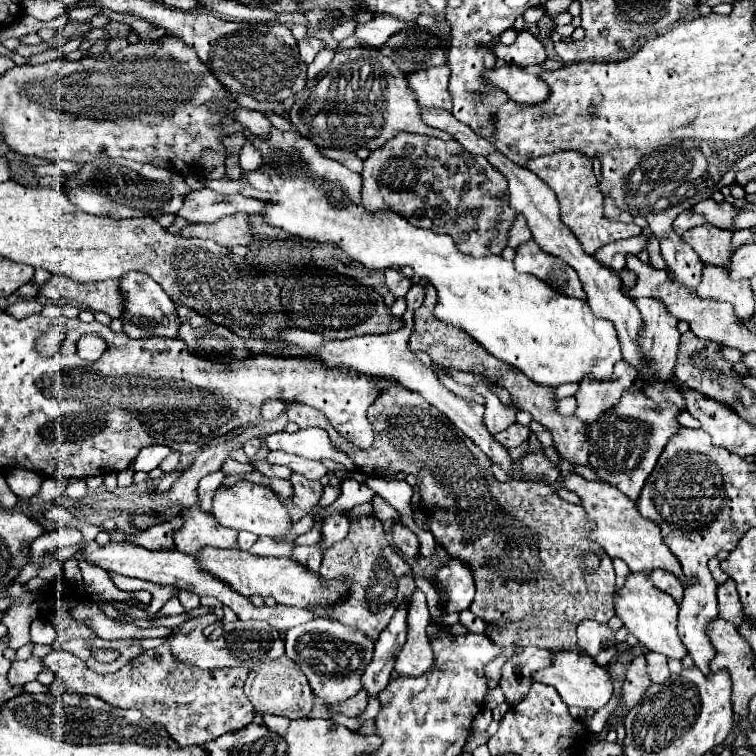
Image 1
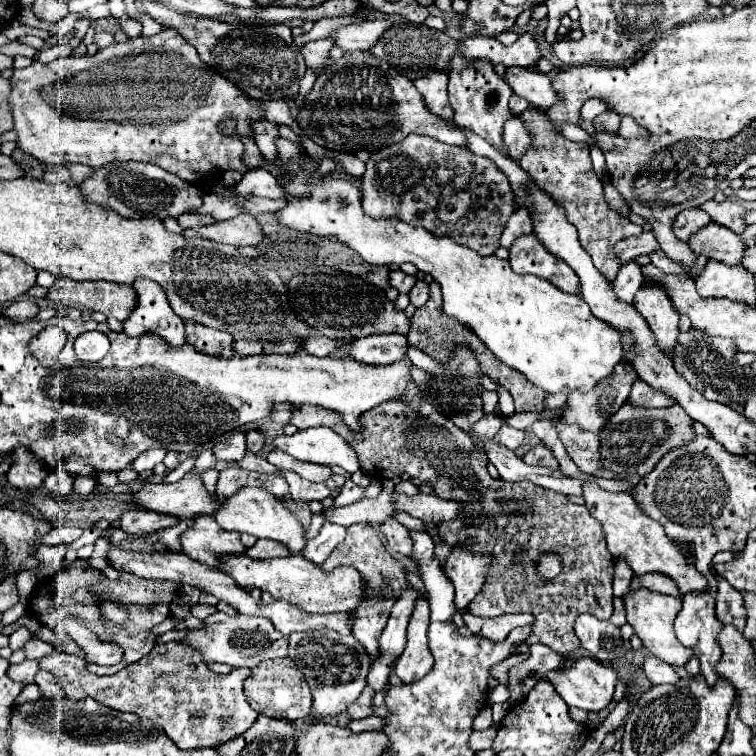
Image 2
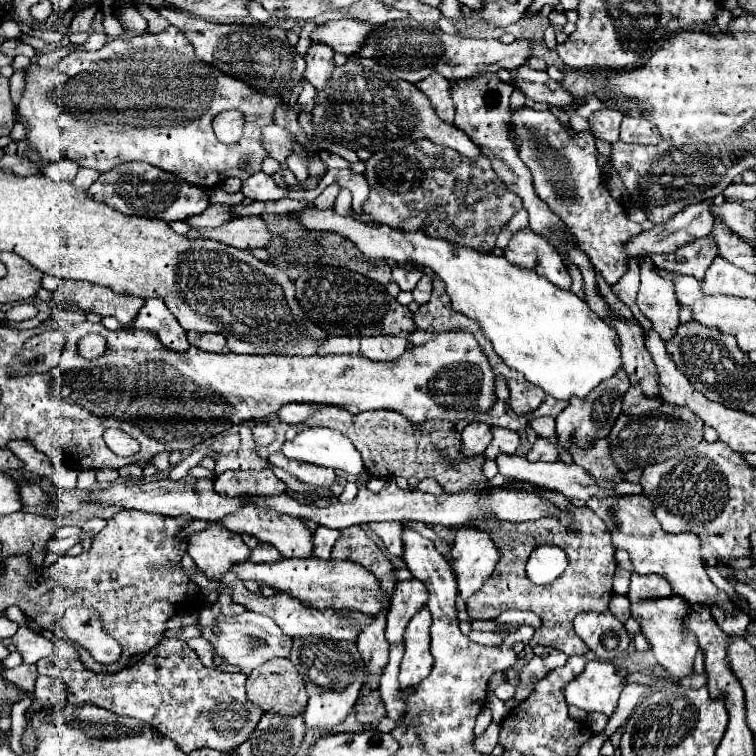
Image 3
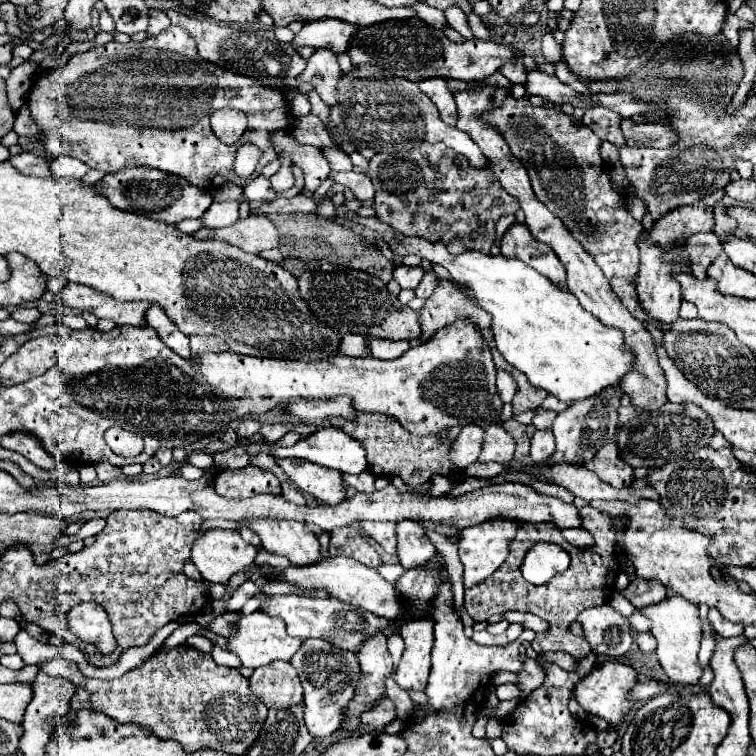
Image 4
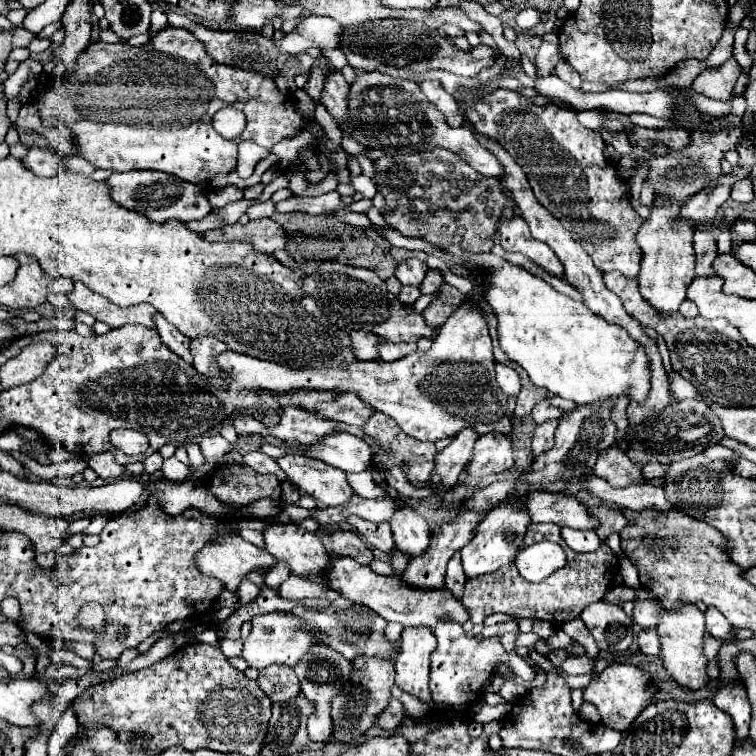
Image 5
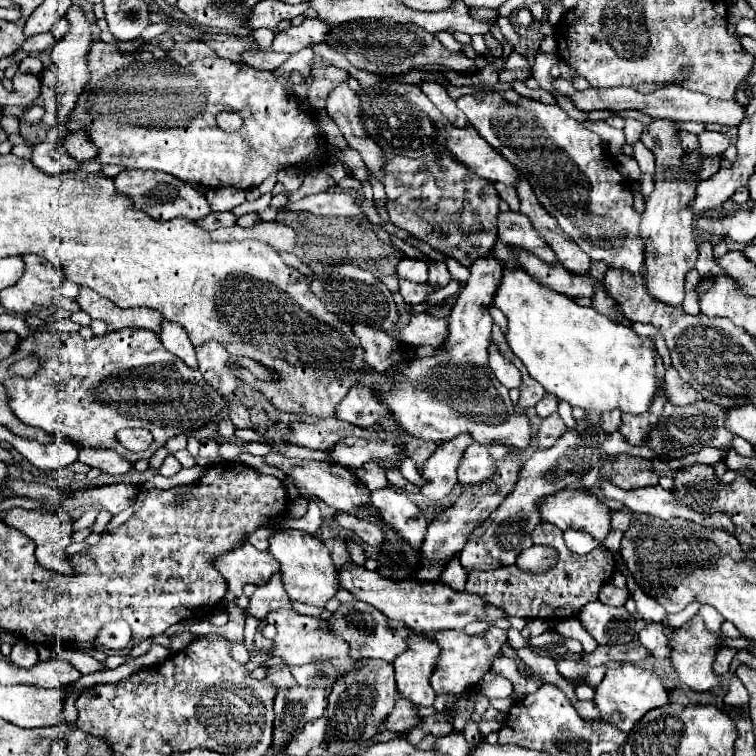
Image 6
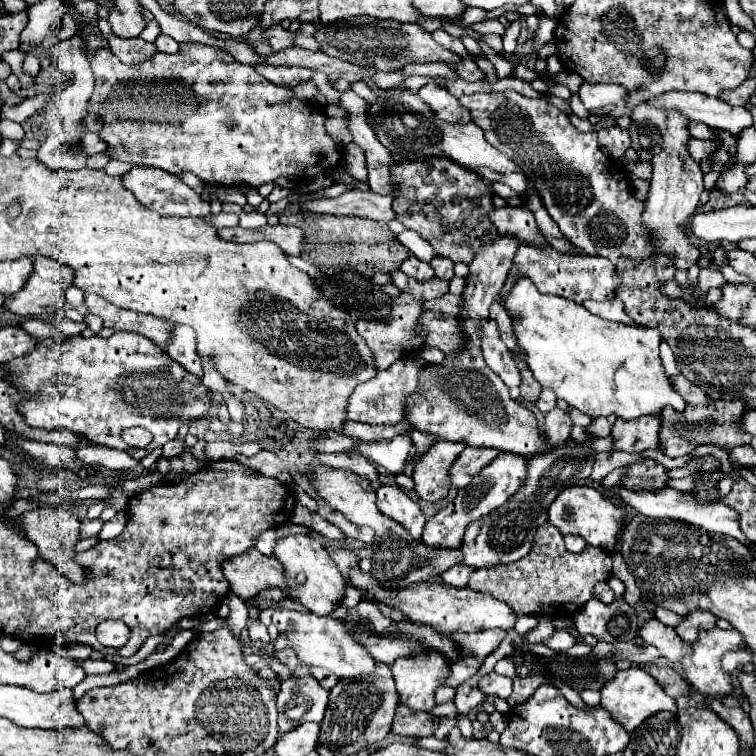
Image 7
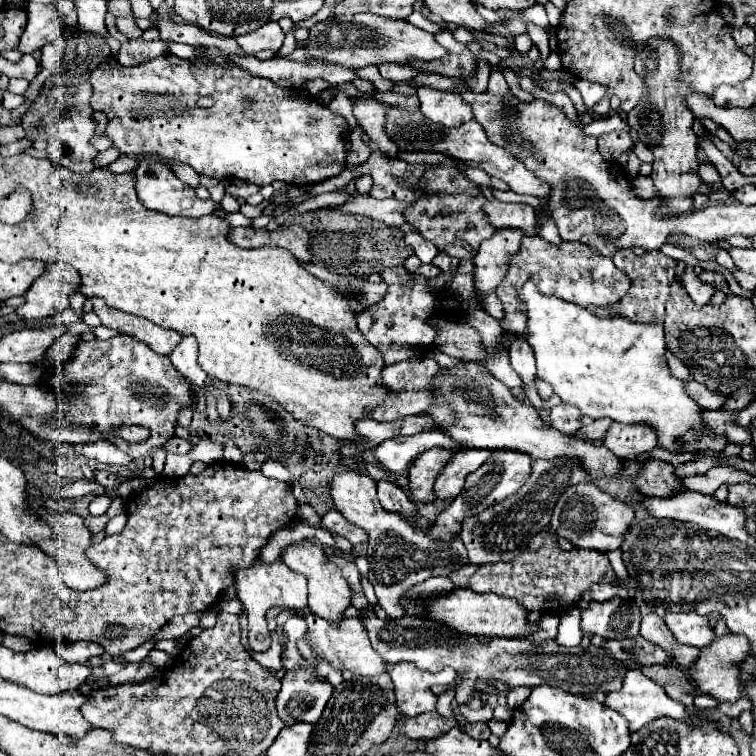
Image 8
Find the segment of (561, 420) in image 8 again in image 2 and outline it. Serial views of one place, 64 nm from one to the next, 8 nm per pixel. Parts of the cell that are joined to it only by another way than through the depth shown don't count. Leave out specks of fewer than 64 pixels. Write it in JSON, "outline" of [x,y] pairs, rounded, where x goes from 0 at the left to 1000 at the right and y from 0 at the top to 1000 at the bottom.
{"outline":[[[712,587],[701,598],[696,598],[696,603],[690,608],[696,614],[714,614],[714,616],[722,616],[722,619],[735,619],[738,616],[738,608],[730,603],[730,598],[720,587]]]}

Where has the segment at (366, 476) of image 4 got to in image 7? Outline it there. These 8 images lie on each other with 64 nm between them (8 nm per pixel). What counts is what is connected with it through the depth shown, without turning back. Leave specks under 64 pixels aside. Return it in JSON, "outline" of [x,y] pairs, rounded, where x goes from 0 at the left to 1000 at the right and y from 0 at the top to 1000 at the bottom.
{"outline":[[[503,643],[497,648],[497,669],[503,677],[519,688],[524,688],[529,696],[540,701],[540,706],[548,714],[558,712],[558,701],[563,693],[563,685],[553,667],[526,643]]]}

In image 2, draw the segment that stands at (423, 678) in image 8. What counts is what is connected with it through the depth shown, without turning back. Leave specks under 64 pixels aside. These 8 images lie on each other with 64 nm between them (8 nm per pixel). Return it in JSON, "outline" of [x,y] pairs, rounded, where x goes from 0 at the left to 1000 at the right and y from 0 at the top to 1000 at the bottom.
{"outline":[[[556,788],[556,794],[550,794],[550,804],[540,825],[537,857],[524,873],[524,884],[521,884],[524,894],[532,902],[550,902],[558,894],[563,894],[569,884],[574,881],[574,870],[571,870],[571,862],[566,857],[566,844],[563,844],[566,820],[569,820],[566,794]]]}

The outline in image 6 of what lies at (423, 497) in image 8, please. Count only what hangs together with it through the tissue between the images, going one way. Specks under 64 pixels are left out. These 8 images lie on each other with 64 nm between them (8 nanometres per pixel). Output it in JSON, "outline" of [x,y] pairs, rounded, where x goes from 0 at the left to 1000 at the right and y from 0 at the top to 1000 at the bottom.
{"outline":[[[616,574],[603,577],[601,582],[585,585],[577,598],[563,608],[558,630],[566,635],[566,640],[558,646],[558,653],[582,661],[590,653],[598,651],[603,643],[603,619],[608,614],[608,603],[614,603],[614,593],[619,593],[627,582]]]}

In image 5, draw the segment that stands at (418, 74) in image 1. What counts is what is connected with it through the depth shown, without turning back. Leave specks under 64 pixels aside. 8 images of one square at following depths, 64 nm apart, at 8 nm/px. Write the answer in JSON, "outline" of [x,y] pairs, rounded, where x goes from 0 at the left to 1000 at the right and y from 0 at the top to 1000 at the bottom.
{"outline":[[[563,106],[563,108],[556,111],[556,116],[558,116],[558,122],[563,124],[563,130],[587,151],[587,156],[590,156],[590,161],[593,161],[595,167],[601,167],[601,169],[603,169],[603,167],[611,167],[614,153],[608,151],[606,138],[603,138],[603,132],[598,130],[598,124],[593,124],[593,122],[585,116],[582,108]]]}

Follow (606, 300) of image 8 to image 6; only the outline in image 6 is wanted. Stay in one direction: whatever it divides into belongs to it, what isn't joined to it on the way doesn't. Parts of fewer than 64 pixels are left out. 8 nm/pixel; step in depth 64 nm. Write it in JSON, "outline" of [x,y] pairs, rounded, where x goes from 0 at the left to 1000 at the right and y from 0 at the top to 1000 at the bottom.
{"outline":[[[685,333],[685,344],[688,344],[688,352],[698,362],[704,362],[714,376],[720,376],[735,386],[743,386],[754,394],[767,394],[767,392],[780,394],[786,389],[783,373],[786,370],[796,373],[799,360],[804,357],[799,347],[783,347],[780,365],[759,365],[751,357],[746,357],[746,352],[741,347],[735,352],[725,352],[701,333]]]}

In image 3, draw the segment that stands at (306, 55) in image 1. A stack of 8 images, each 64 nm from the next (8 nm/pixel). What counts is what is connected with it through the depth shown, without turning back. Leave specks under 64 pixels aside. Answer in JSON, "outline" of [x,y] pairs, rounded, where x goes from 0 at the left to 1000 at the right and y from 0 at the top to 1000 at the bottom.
{"outline":[[[410,58],[402,79],[405,79],[405,95],[402,103],[410,106],[418,119],[426,119],[431,114],[431,106],[439,101],[442,69],[434,63],[434,58]]]}

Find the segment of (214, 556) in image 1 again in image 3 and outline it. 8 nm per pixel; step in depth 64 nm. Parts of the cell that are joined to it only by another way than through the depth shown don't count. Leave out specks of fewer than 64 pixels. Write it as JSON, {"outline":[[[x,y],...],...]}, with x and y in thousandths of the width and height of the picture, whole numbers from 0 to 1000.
{"outline":[[[373,738],[368,743],[357,746],[336,746],[325,741],[325,746],[307,746],[304,757],[310,757],[320,770],[341,770],[344,775],[357,775],[365,786],[384,786],[392,788],[392,794],[402,794],[402,799],[423,799],[423,804],[455,804],[455,807],[474,807],[474,810],[487,810],[497,812],[516,799],[516,788],[503,778],[500,767],[481,754],[476,746],[452,741],[452,743],[439,743],[439,741],[421,741],[421,738],[407,738],[407,741],[381,741]]]}

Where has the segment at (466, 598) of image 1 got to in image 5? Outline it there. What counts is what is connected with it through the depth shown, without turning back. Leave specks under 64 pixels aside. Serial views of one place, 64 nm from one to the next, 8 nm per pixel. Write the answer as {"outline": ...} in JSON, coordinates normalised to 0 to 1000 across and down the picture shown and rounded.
{"outline":[[[664,667],[651,677],[646,677],[643,685],[635,690],[635,698],[630,698],[624,714],[608,728],[616,765],[656,757],[659,751],[677,743],[677,738],[685,730],[685,722],[690,720],[690,709],[696,706],[698,693],[701,693],[698,680],[693,677],[693,672],[683,672],[683,667]]]}

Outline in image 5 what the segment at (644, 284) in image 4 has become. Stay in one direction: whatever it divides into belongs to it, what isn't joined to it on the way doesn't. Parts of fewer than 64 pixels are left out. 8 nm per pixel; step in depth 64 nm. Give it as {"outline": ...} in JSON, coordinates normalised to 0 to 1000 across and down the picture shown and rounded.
{"outline":[[[873,265],[873,272],[862,272],[860,288],[849,296],[847,307],[841,310],[841,320],[849,331],[849,349],[847,349],[847,389],[852,397],[868,407],[873,415],[889,415],[897,410],[907,392],[910,373],[921,365],[918,362],[918,328],[915,328],[915,296],[897,286],[899,267],[884,270]]]}

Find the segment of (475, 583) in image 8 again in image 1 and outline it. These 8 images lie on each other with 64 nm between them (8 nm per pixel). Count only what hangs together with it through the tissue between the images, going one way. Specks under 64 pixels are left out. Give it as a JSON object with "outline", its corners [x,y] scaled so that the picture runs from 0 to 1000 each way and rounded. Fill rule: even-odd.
{"outline":[[[500,497],[497,508],[505,511],[505,519],[487,542],[487,556],[495,563],[495,590],[489,598],[463,587],[442,569],[426,545],[411,537],[384,534],[380,541],[381,554],[397,567],[429,567],[440,589],[458,598],[467,607],[466,611],[471,611],[471,622],[484,630],[511,632],[511,627],[548,627],[556,646],[556,661],[561,661],[566,669],[593,672],[593,677],[566,677],[561,698],[574,706],[595,738],[603,738],[624,751],[630,791],[622,807],[651,828],[646,839],[648,847],[669,862],[680,862],[685,854],[743,860],[763,852],[762,831],[770,820],[778,817],[804,823],[812,815],[812,751],[810,741],[796,730],[796,725],[778,714],[778,701],[783,693],[778,693],[770,669],[746,664],[725,640],[701,640],[690,635],[675,640],[659,638],[651,627],[651,608],[646,608],[646,603],[619,577],[614,577],[585,545],[579,545],[579,540],[566,534],[553,519],[537,516],[532,508],[513,500]],[[772,730],[788,730],[796,735],[794,751],[786,759],[775,759],[765,749],[765,738]]]}

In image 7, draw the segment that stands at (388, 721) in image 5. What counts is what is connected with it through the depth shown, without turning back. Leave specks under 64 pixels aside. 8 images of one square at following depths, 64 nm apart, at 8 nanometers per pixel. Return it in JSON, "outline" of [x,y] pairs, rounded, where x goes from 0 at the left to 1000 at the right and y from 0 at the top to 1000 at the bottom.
{"outline":[[[526,931],[519,952],[519,968],[532,974],[566,974],[574,968],[574,960],[574,947],[566,942],[545,942],[545,937],[534,937],[534,931]]]}

